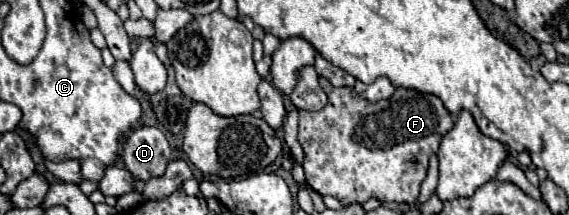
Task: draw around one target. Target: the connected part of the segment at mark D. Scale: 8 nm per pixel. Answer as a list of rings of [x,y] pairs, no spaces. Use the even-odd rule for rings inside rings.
[[[144,125],[144,127],[130,131],[130,135],[126,137],[126,141],[120,147],[120,159],[124,163],[124,169],[130,171],[130,175],[134,179],[148,181],[152,177],[160,177],[166,171],[166,165],[172,161],[172,149],[170,149],[170,143],[160,129]]]

